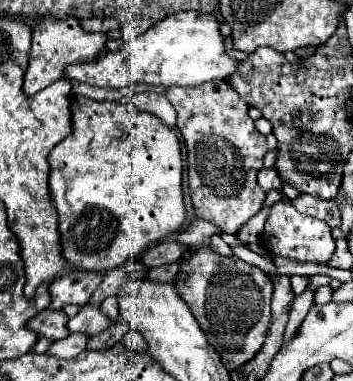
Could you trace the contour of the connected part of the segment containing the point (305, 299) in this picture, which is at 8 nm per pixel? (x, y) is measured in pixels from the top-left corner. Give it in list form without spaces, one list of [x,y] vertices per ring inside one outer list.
[[[311,286],[311,288],[307,288],[301,296],[295,296],[295,300],[293,300],[293,304],[291,304],[291,312],[289,312],[289,322],[287,322],[285,338],[283,338],[285,342],[289,342],[289,340],[295,336],[299,324],[305,320],[309,308],[313,306],[313,290],[315,290],[315,288]]]

